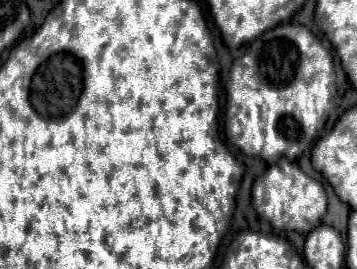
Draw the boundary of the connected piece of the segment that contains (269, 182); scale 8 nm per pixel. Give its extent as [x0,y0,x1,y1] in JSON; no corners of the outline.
[252,158,326,234]

